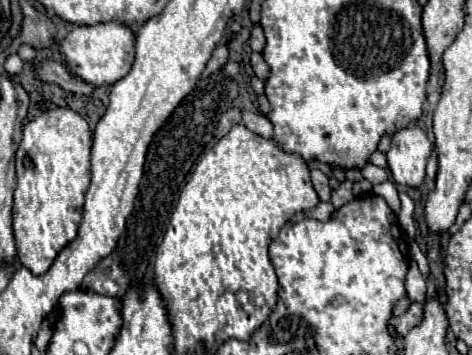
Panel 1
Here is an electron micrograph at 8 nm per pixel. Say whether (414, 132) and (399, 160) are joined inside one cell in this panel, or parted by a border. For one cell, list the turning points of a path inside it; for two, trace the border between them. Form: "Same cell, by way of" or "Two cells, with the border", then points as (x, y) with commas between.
Same cell, by way of (401, 144), (401, 158)

